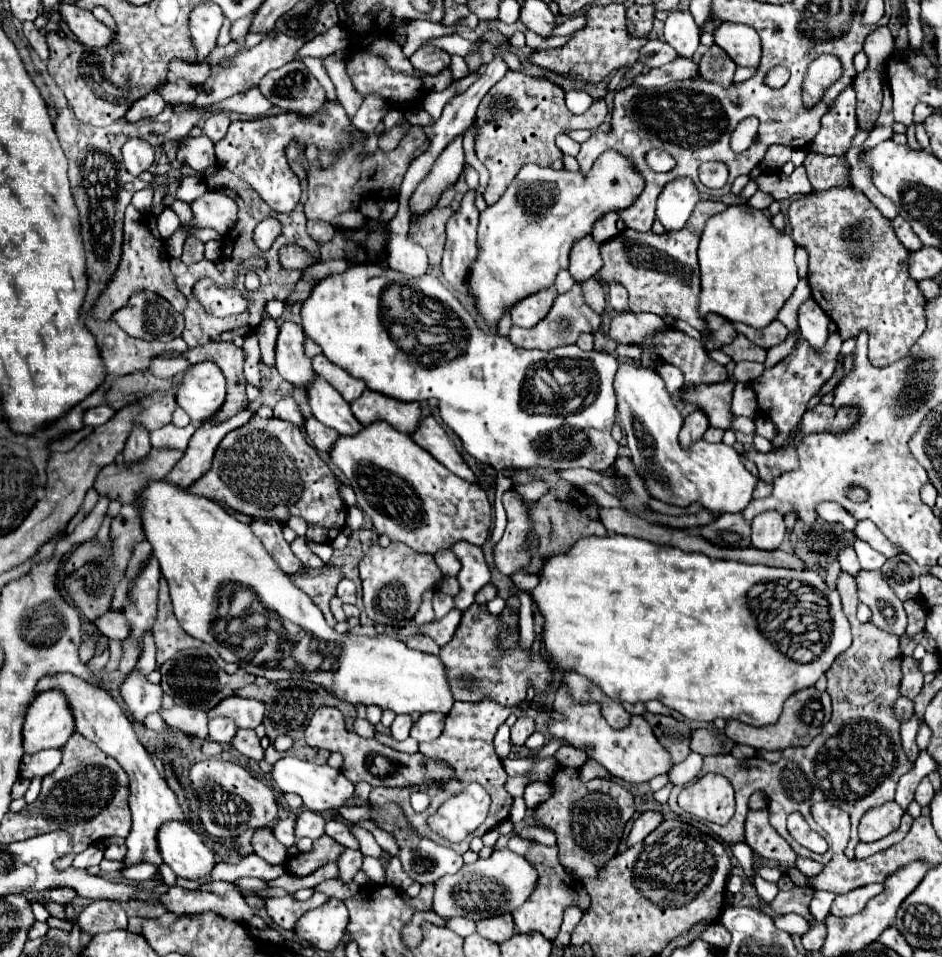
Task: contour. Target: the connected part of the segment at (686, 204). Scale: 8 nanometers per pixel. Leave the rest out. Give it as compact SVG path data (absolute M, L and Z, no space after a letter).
M676 179L674 183L668 183L658 197L656 217L666 231L682 229L698 201L700 193L690 179Z

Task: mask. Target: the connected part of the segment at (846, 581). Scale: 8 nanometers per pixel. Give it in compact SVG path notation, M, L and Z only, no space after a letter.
M840 573L836 589L842 595L842 609L852 625L854 643L848 651L838 655L832 667L826 671L828 695L832 699L832 719L822 729L818 737L808 747L790 747L782 753L778 763L768 763L764 759L752 757L738 761L732 755L704 757L704 767L700 777L706 773L724 775L736 791L736 813L726 825L705 825L722 837L728 845L744 841L744 819L748 811L748 799L754 791L762 791L768 799L770 825L790 843L796 855L822 861L822 855L816 855L794 839L786 829L786 817L794 811L800 811L800 805L812 805L816 801L828 801L844 809L852 819L852 837L846 847L846 855L854 859L854 849L858 845L858 821L860 815L872 807L894 801L894 791L898 779L914 769L914 763L906 757L900 741L900 723L894 715L894 703L900 697L900 679L902 679L902 651L898 647L898 637L894 633L882 631L872 623L860 623L856 619L858 595L854 579L848 573Z

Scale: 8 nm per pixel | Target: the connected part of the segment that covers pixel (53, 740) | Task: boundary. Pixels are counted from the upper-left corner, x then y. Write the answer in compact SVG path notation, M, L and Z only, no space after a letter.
M56 691L36 697L22 725L24 753L34 755L44 749L60 749L74 733L74 717L66 707L66 699Z

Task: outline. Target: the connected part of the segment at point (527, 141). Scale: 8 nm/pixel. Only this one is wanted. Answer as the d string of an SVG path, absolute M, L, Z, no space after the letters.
M508 71L506 77L502 81L498 81L488 91L488 95L482 99L482 103L478 107L480 135L478 135L478 141L476 141L476 155L484 163L484 167L490 171L490 183L488 183L486 193L484 193L486 203L494 205L504 195L504 191L508 189L508 185L512 183L514 175L520 171L522 165L534 163L534 165L540 165L540 167L562 169L562 151L556 147L554 137L564 133L566 129L596 129L604 121L606 113L608 113L608 107L606 107L604 99L598 99L598 101L592 101L592 105L590 105L590 109L586 113L572 115L566 109L564 91L560 87L552 85L550 81L532 79L532 77L528 77L524 73L518 73L518 71Z

